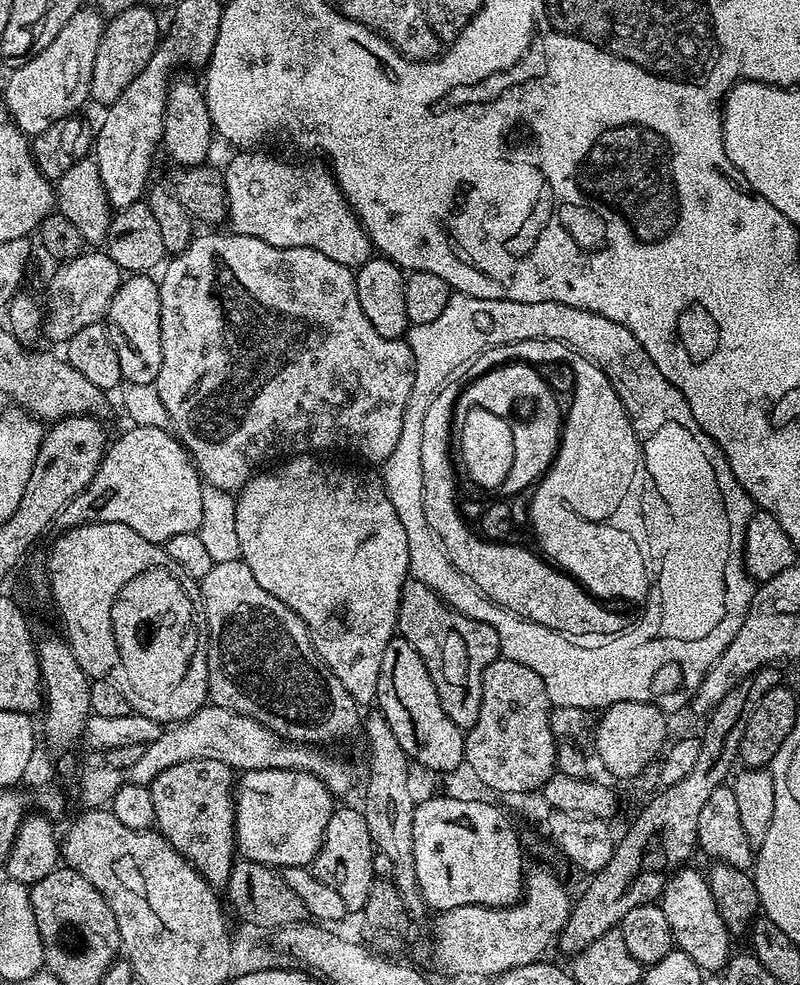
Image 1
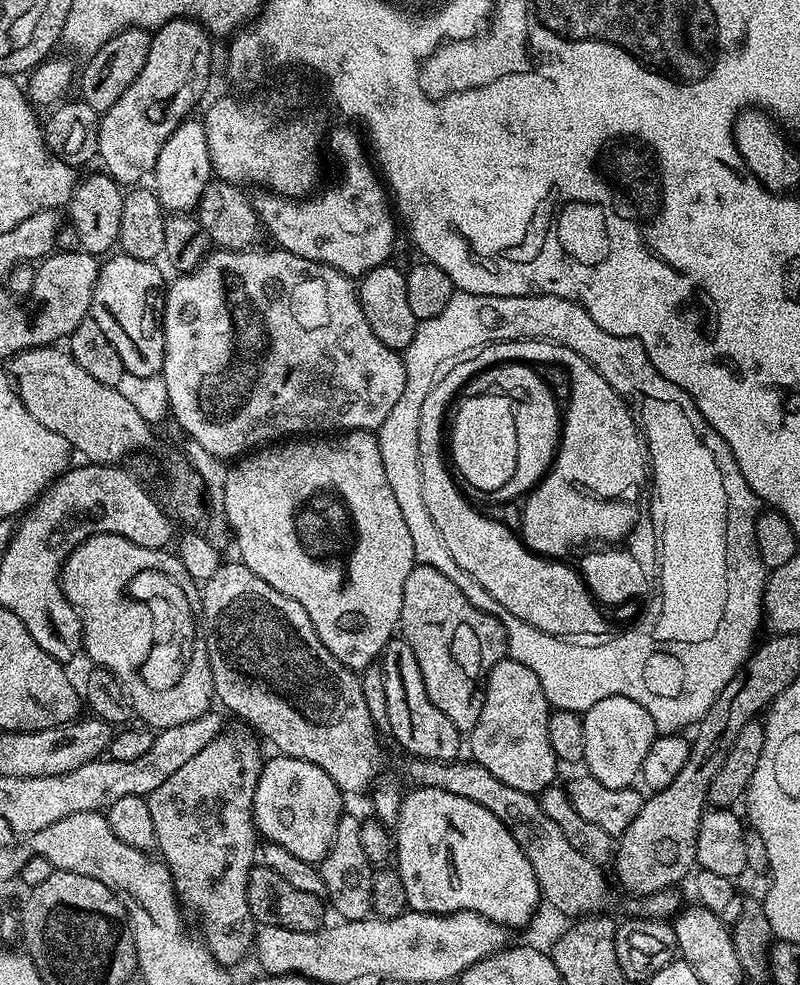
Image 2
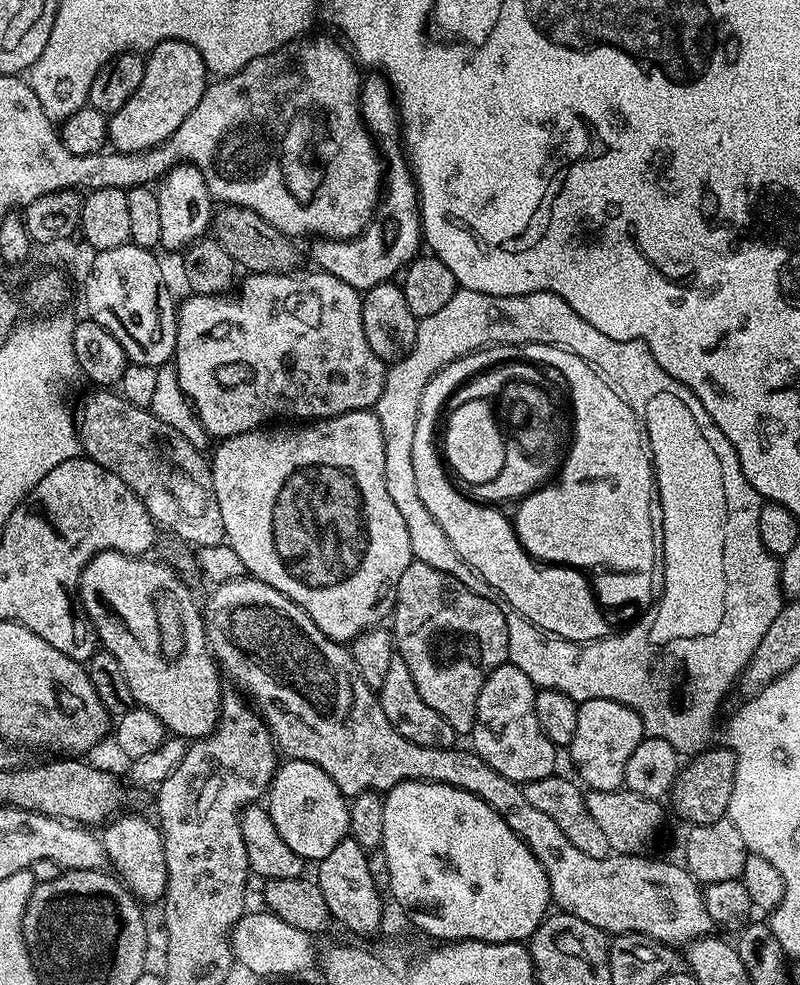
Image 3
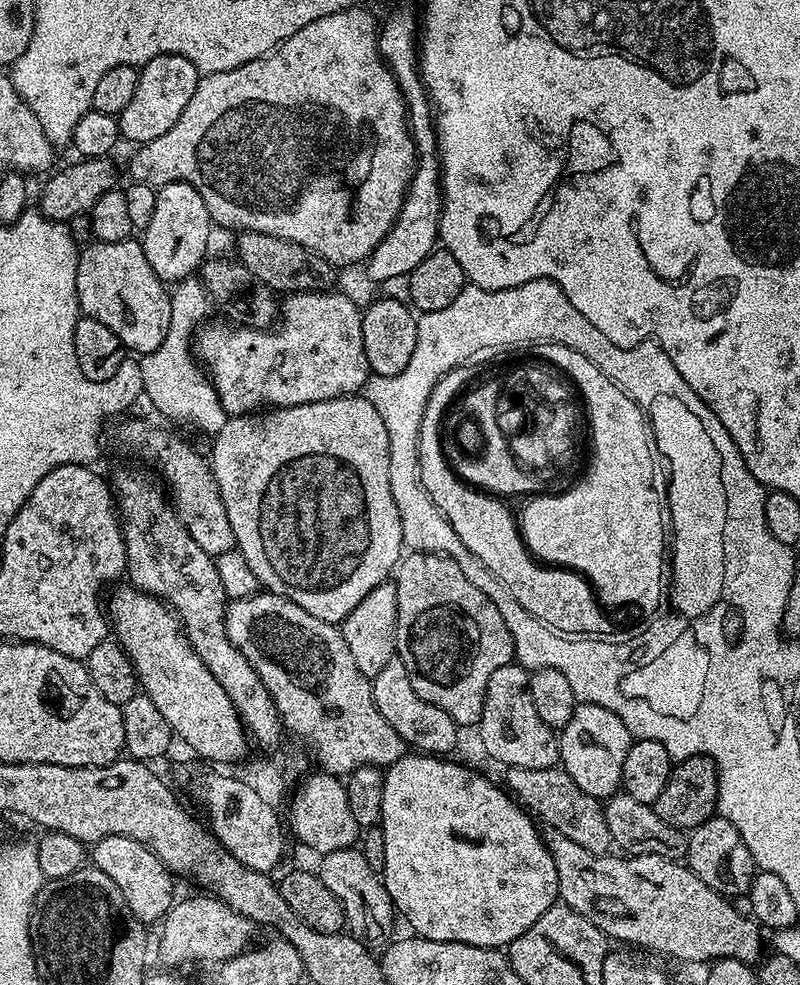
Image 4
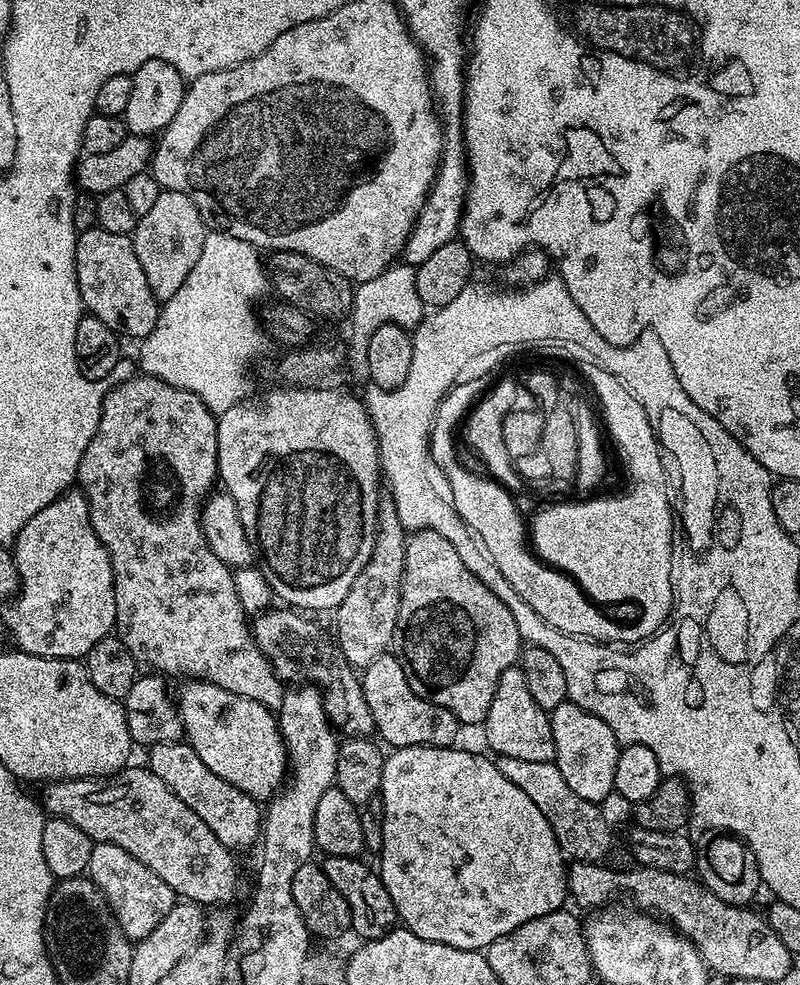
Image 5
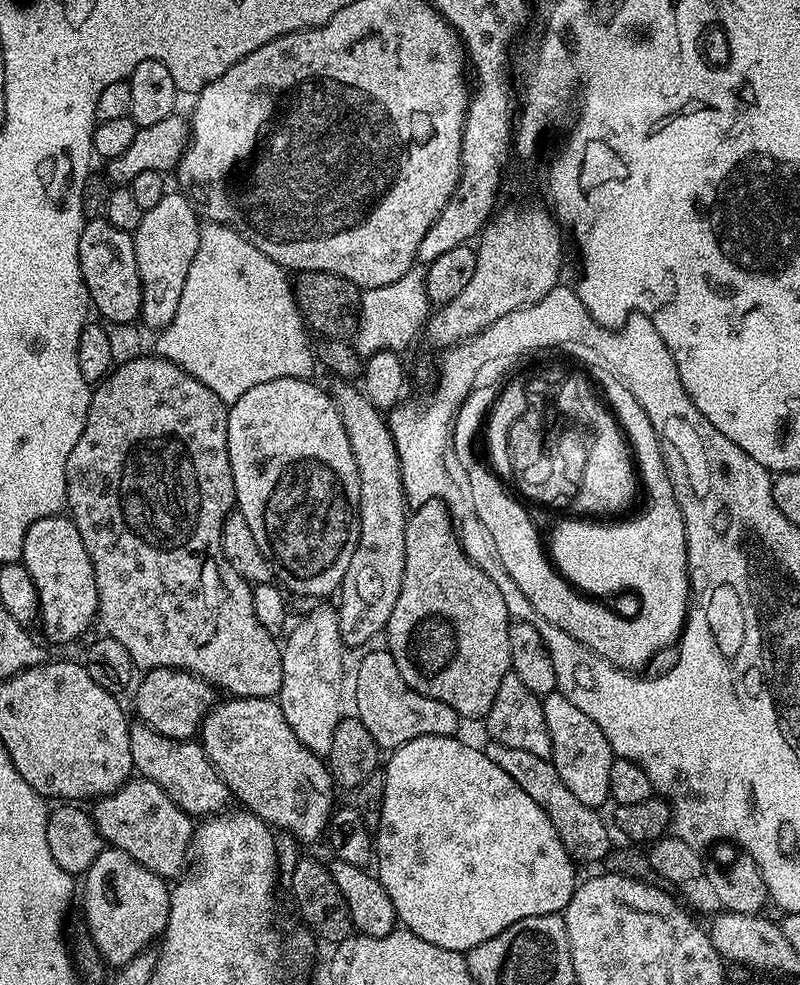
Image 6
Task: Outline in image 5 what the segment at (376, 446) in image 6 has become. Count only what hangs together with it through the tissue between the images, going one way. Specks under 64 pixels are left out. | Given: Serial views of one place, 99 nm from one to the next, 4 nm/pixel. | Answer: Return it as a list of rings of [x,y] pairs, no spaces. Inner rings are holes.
[[[390,498],[381,499],[376,519],[374,550],[366,566],[362,566],[362,574],[354,578],[350,594],[346,594],[346,598],[334,612],[334,640],[340,653],[348,659],[353,669],[363,670],[370,662],[374,662],[374,658],[389,651],[398,622],[405,558],[406,533],[402,522],[398,522],[398,510],[394,510],[394,502]]]

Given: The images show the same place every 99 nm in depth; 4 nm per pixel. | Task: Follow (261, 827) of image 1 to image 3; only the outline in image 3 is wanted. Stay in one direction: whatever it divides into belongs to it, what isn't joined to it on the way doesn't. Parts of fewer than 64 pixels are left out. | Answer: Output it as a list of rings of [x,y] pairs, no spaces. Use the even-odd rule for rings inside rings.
[[[285,759],[277,767],[266,793],[266,807],[278,834],[282,834],[282,842],[286,842],[286,846],[290,846],[290,850],[294,850],[294,854],[298,854],[305,862],[319,862],[326,858],[326,854],[330,854],[330,850],[334,850],[334,846],[338,846],[338,842],[342,842],[349,835],[349,803],[349,797],[344,796],[342,790],[338,790],[338,786],[332,781],[330,774],[326,774],[326,770],[314,766],[314,762],[305,760]]]

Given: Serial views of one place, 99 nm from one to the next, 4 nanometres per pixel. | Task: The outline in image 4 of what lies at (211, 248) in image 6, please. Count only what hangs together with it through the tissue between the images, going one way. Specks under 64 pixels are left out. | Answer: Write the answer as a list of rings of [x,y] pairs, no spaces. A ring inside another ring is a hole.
[[[189,278],[179,281],[171,289],[170,295],[170,330],[166,332],[166,338],[162,346],[158,346],[158,350],[145,352],[139,357],[140,384],[144,387],[149,402],[162,415],[169,416],[172,420],[181,420],[184,424],[193,424],[200,432],[215,434],[222,430],[222,426],[226,426],[230,417],[225,412],[205,369],[194,355],[194,337],[205,323],[203,320],[207,318],[208,308],[210,309],[209,294],[199,279]]]

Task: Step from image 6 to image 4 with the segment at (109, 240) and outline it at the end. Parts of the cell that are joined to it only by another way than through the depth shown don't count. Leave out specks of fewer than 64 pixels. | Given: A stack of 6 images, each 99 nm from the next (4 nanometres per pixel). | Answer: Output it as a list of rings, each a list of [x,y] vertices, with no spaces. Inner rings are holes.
[[[133,238],[122,242],[96,240],[79,249],[76,258],[76,297],[81,313],[110,326],[129,353],[158,350],[170,330],[172,298],[165,281],[150,270],[144,245]]]

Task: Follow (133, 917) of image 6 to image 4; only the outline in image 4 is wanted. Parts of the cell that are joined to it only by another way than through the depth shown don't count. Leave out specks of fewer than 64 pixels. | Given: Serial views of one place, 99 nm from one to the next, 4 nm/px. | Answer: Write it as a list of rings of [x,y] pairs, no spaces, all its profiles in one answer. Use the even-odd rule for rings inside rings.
[[[125,836],[102,838],[97,844],[91,845],[90,860],[94,867],[106,874],[106,878],[110,878],[110,882],[114,882],[114,886],[118,886],[118,890],[122,890],[126,906],[130,906],[133,914],[143,920],[145,925],[152,926],[155,920],[156,923],[163,921],[164,916],[172,909],[174,877],[149,848],[142,846],[142,842],[134,842],[134,838]]]

